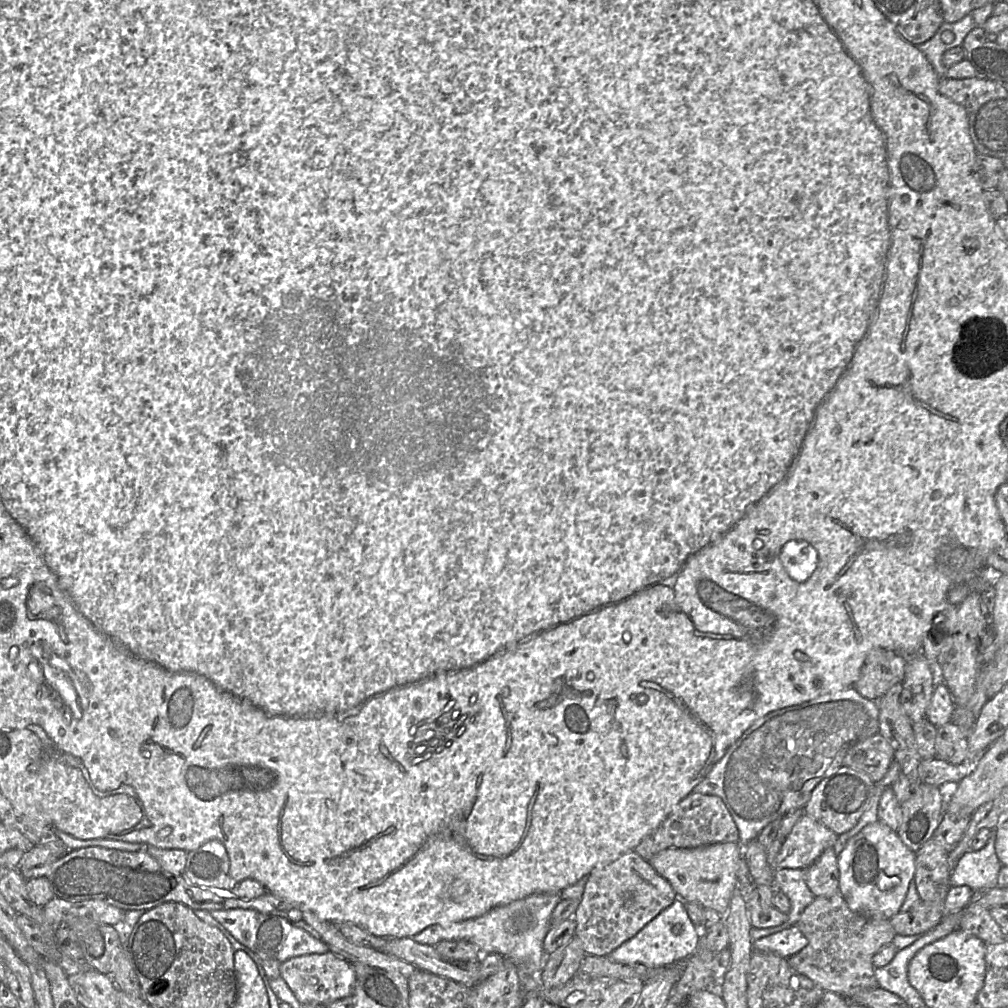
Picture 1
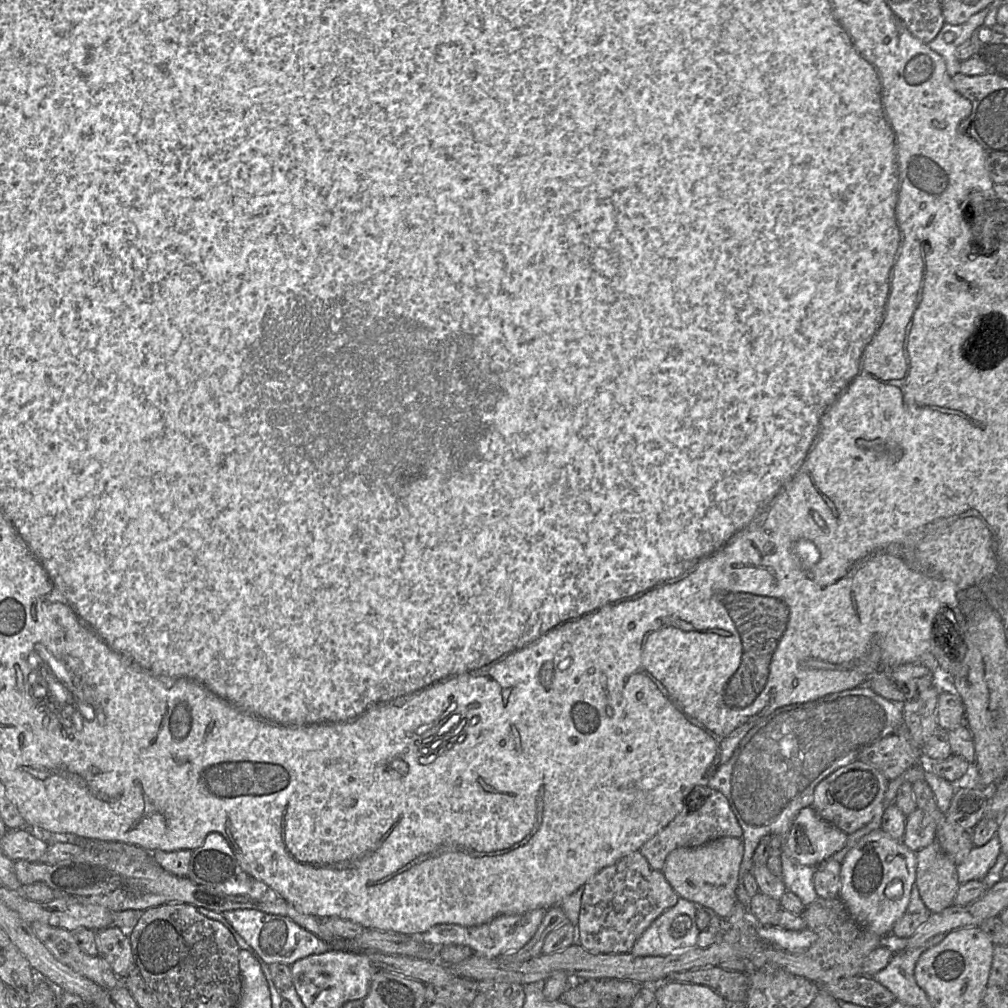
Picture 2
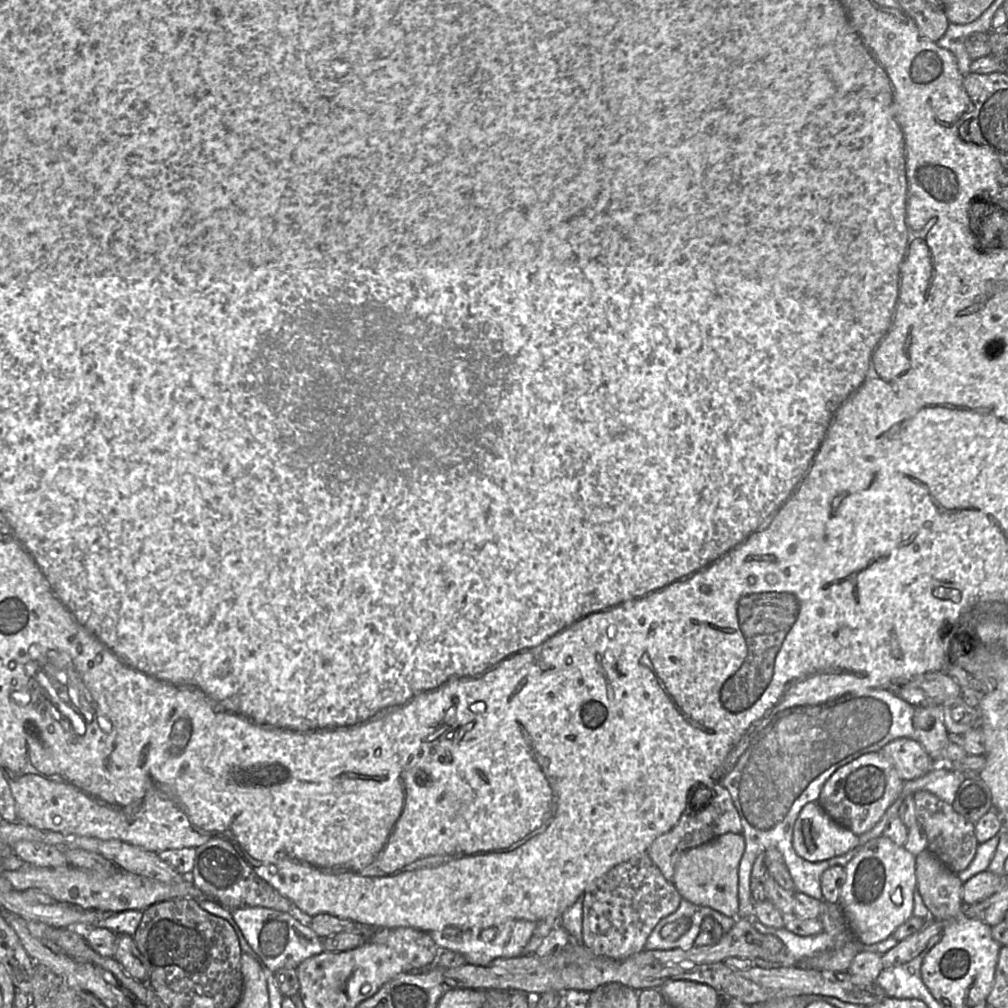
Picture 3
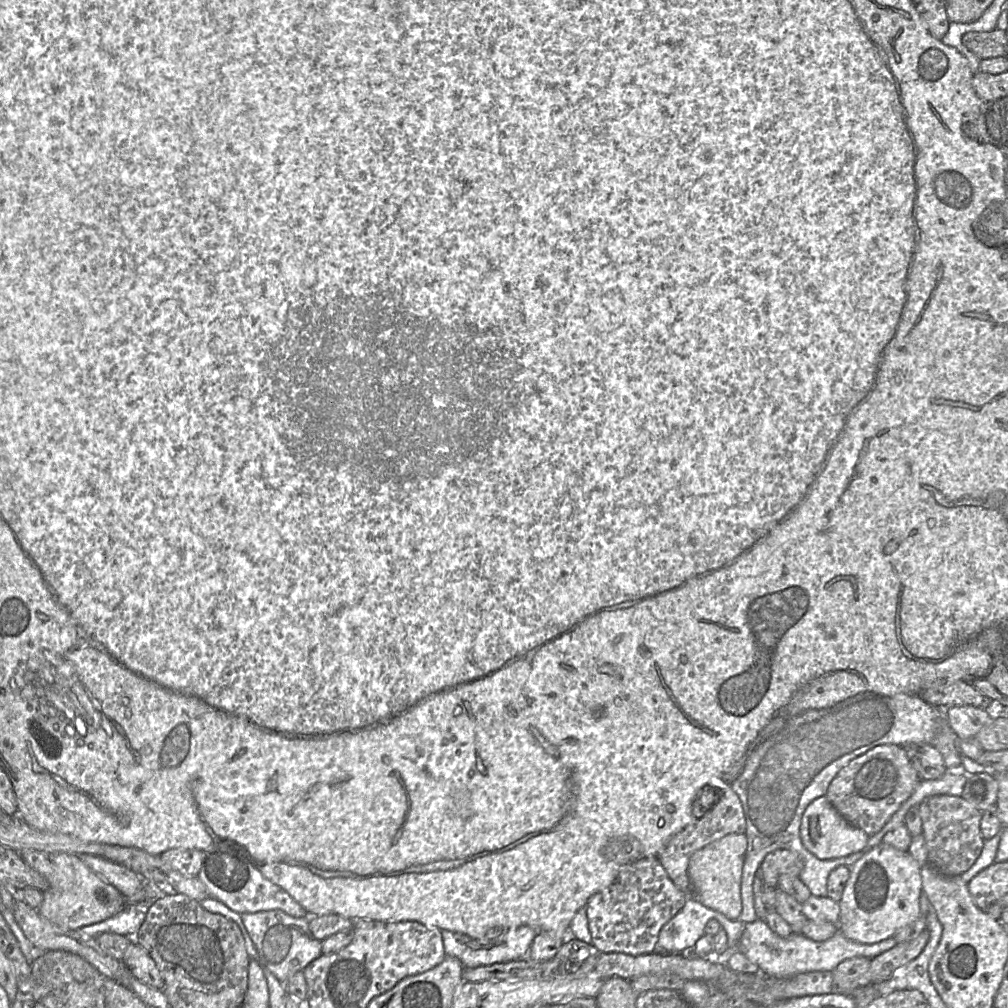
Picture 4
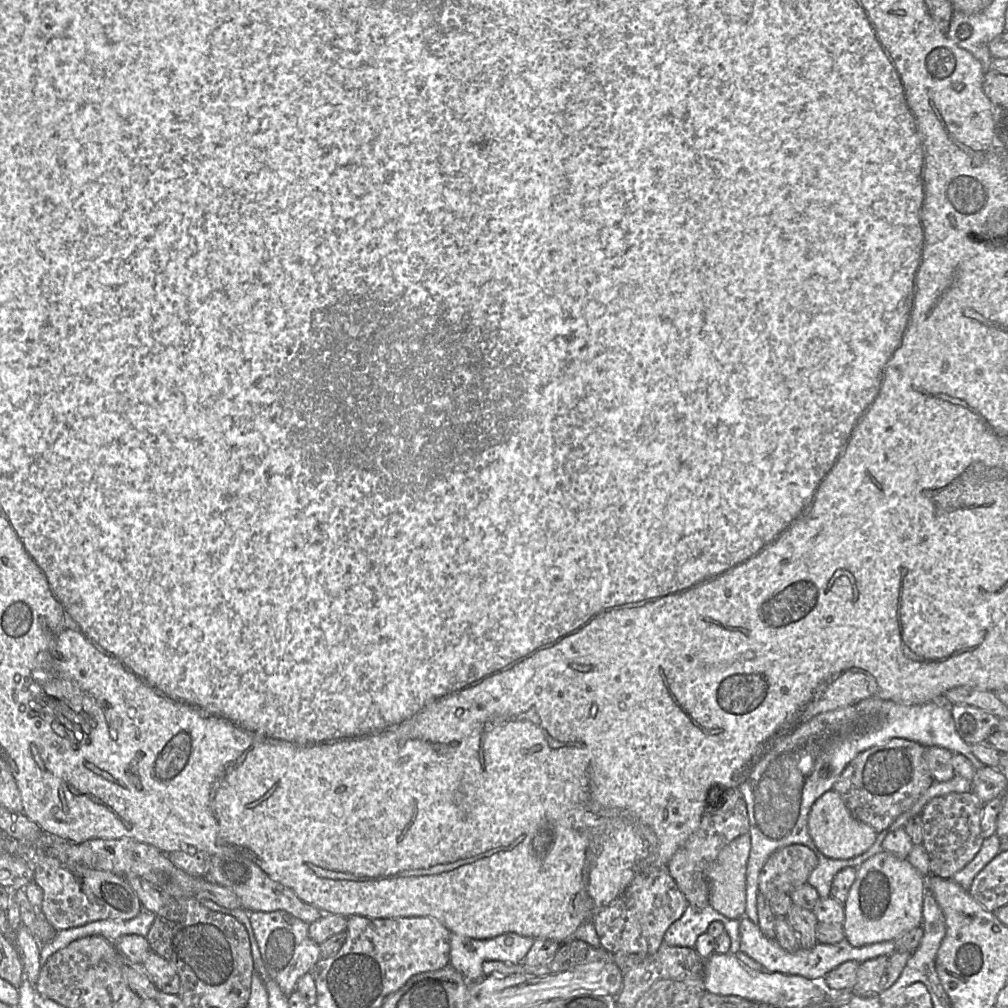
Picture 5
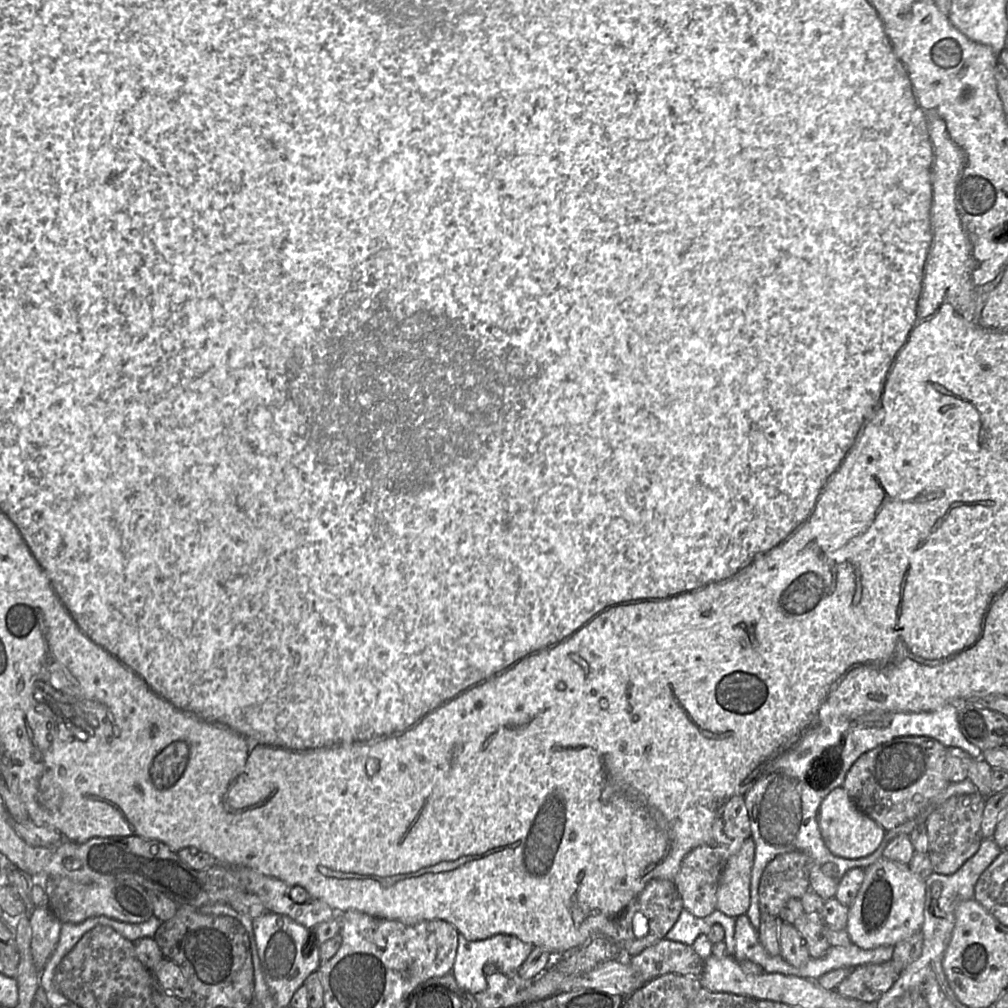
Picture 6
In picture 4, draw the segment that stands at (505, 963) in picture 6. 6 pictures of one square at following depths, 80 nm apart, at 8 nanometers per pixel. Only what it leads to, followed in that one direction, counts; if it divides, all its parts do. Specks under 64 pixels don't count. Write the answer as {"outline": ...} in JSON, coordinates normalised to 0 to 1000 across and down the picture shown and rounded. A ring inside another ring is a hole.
{"outline":[[[514,919],[503,923],[485,923],[481,930],[476,932],[444,923],[438,923],[438,926],[442,947],[454,950],[460,960],[473,960],[522,950],[533,928],[533,923],[526,919]]]}

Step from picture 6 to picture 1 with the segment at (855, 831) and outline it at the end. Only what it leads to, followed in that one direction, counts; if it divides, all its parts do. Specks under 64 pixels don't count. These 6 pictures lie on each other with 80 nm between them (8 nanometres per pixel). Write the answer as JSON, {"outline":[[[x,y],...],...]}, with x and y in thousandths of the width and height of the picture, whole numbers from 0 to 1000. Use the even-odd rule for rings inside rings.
{"outline":[[[798,807],[781,828],[766,862],[800,862],[830,832],[828,825]]]}

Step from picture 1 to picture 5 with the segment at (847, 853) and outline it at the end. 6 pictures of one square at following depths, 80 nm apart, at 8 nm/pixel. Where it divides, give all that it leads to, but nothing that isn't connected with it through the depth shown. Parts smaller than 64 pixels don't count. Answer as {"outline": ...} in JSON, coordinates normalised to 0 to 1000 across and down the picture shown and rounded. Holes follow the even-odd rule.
{"outline":[[[874,844],[850,861],[850,868],[837,898],[835,918],[838,932],[846,939],[888,934],[915,918],[916,893],[919,884],[916,870],[901,854]]]}

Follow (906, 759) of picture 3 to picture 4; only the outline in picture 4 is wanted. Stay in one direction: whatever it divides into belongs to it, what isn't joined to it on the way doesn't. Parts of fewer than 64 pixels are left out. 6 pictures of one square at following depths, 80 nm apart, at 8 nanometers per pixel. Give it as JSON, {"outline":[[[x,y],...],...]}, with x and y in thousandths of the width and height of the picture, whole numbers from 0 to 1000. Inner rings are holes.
{"outline":[[[924,738],[893,739],[898,741],[901,752],[913,774],[933,772],[939,764],[934,747]]]}

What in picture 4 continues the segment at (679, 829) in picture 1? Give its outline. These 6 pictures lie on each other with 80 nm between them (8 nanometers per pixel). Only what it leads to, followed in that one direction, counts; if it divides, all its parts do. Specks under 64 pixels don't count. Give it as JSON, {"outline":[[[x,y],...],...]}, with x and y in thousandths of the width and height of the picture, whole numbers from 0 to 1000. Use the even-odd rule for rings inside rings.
{"outline":[[[707,774],[707,781],[700,779],[697,786],[691,788],[688,796],[687,813],[675,825],[663,834],[653,853],[661,863],[668,876],[683,890],[687,890],[687,878],[683,868],[686,848],[700,838],[723,827],[736,827],[740,823],[740,813],[732,789],[722,778],[715,774]],[[691,792],[695,792],[693,803],[689,802]]]}

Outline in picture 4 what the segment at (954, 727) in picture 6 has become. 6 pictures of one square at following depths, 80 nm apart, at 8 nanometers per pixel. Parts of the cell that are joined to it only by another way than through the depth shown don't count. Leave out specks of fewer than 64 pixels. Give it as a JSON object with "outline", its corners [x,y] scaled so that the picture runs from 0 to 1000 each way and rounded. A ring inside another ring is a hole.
{"outline":[[[854,687],[820,702],[799,704],[782,714],[774,726],[754,738],[742,752],[736,767],[725,777],[725,782],[732,789],[737,801],[740,813],[738,826],[742,834],[735,870],[736,904],[733,913],[740,917],[752,912],[748,902],[747,873],[761,847],[772,842],[790,845],[798,855],[798,860],[792,871],[801,879],[805,888],[818,890],[820,889],[820,872],[823,865],[832,859],[843,861],[866,840],[873,837],[880,825],[897,817],[898,809],[904,801],[911,800],[918,792],[923,790],[953,790],[960,769],[977,765],[975,760],[961,751],[954,751],[955,761],[939,763],[933,772],[913,774],[904,790],[884,810],[873,824],[862,829],[859,839],[849,846],[838,850],[814,853],[798,840],[794,830],[795,812],[801,800],[807,794],[819,788],[824,775],[845,753],[876,738],[925,738],[936,714],[935,704],[923,699],[911,689],[877,690],[865,687]]]}

